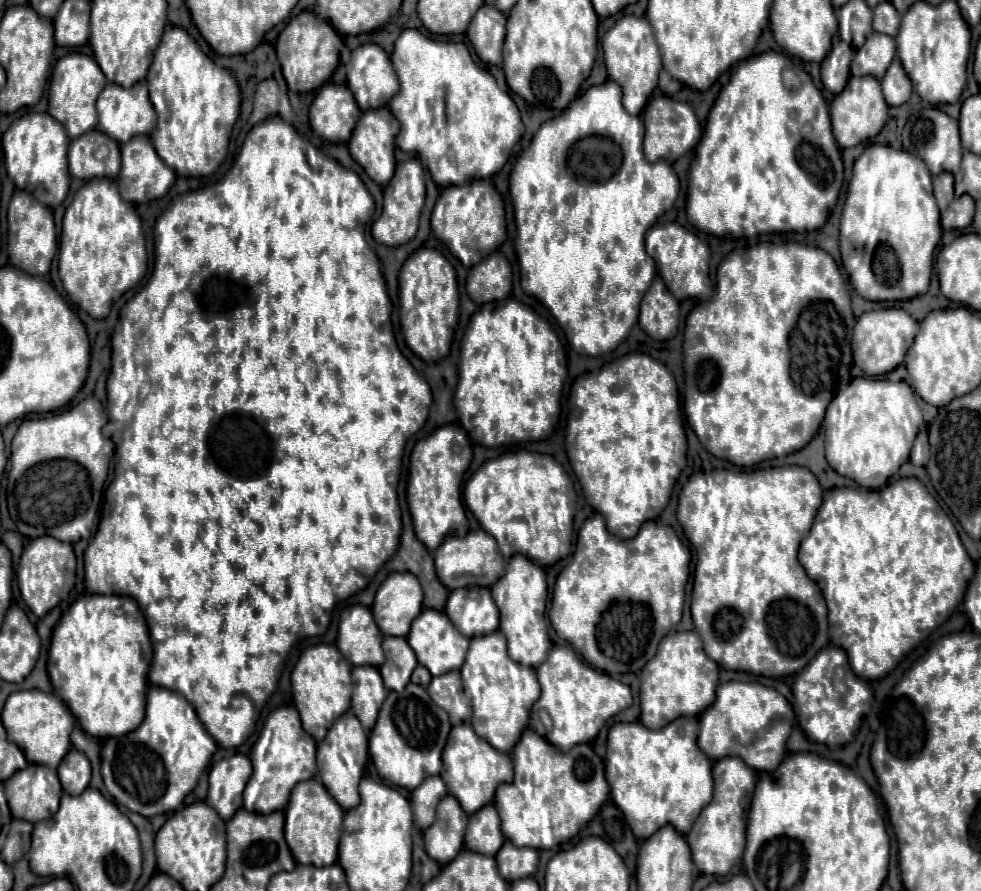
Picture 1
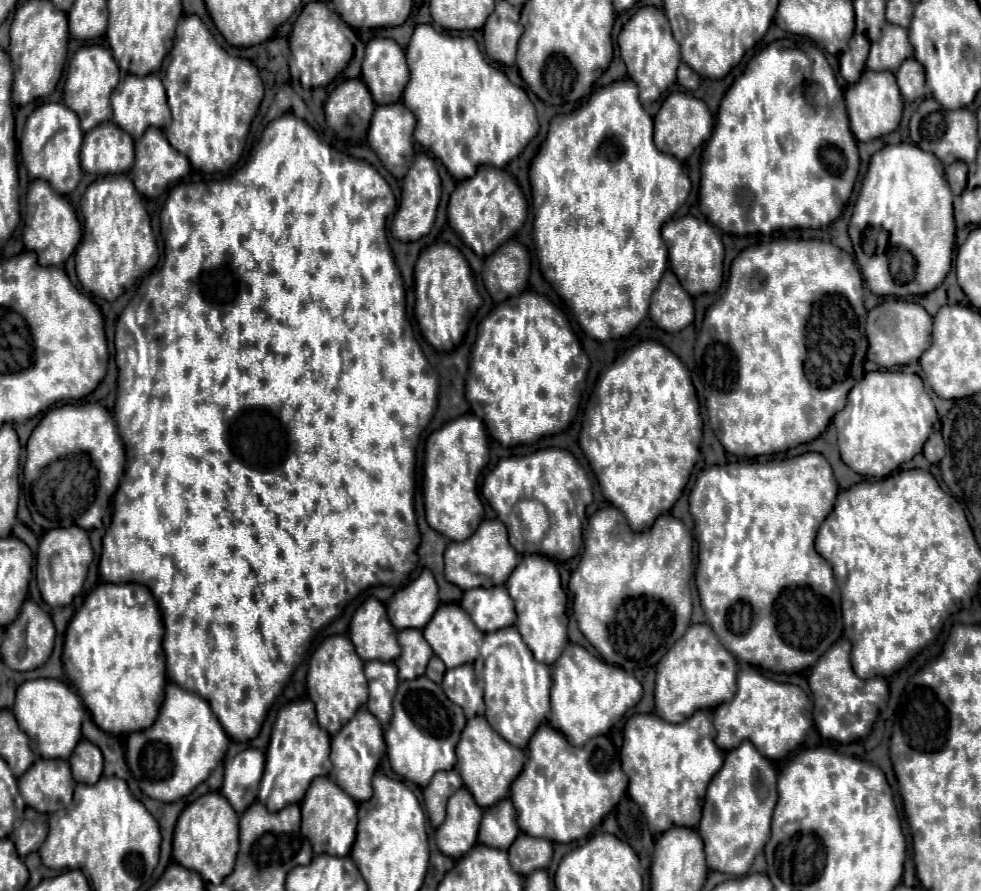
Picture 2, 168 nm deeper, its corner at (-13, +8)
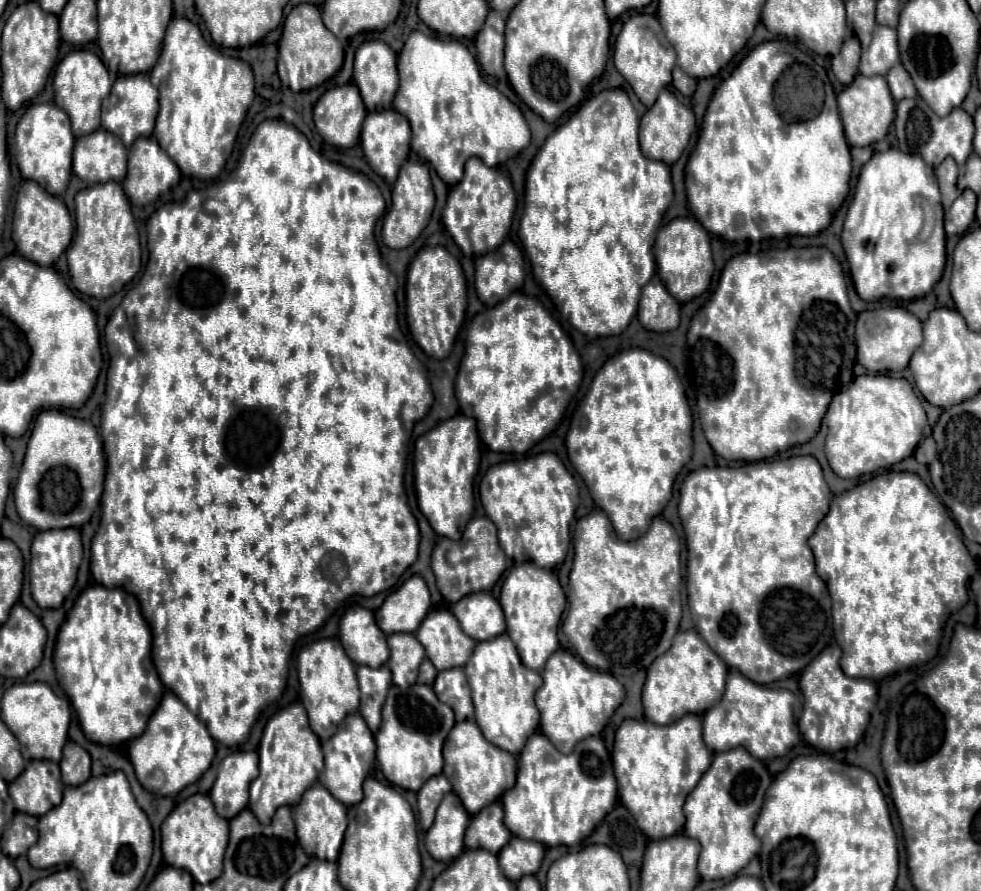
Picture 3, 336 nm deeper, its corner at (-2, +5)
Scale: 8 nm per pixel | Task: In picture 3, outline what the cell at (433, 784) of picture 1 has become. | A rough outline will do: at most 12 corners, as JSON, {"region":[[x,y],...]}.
{"region":[[435,775],[417,793],[419,825],[429,829],[451,783]]}

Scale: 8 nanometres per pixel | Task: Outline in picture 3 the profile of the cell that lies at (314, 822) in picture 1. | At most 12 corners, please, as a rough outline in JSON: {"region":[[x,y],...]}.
{"region":[[325,787],[293,809],[309,857],[337,861],[347,815]]}

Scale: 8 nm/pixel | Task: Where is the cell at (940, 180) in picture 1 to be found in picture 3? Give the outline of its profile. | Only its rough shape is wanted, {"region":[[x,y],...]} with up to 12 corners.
{"region":[[947,157],[937,169],[943,199],[953,201],[957,193],[957,163]]}

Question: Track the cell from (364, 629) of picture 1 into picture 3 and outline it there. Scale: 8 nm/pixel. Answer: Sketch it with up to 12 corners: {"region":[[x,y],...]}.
{"region":[[349,609],[339,639],[355,665],[381,667],[387,637],[373,611]]}

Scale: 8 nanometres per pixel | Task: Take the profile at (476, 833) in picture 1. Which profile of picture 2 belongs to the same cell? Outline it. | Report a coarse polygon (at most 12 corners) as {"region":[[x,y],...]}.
{"region":[[510,798],[484,810],[478,842],[510,848],[520,828]]}

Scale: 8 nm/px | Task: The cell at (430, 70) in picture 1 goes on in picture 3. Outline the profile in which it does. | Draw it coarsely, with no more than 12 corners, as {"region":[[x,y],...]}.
{"region":[[413,31],[393,107],[447,185],[531,135],[461,41]]}

